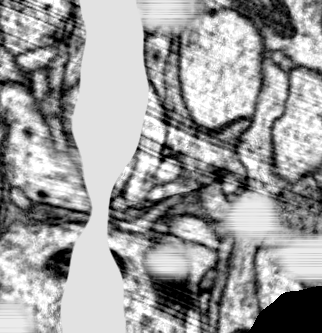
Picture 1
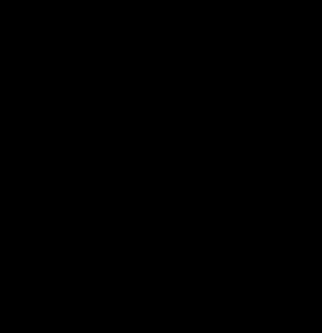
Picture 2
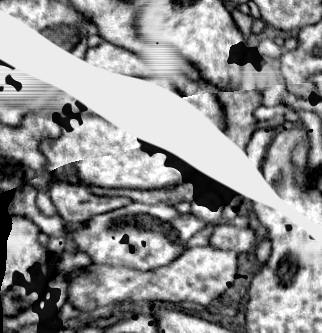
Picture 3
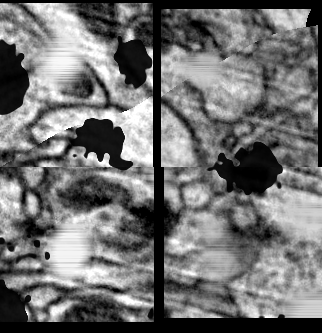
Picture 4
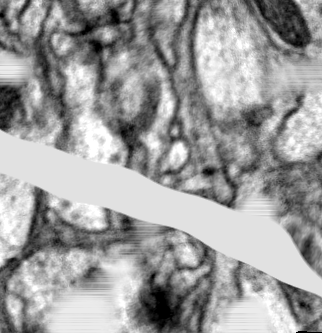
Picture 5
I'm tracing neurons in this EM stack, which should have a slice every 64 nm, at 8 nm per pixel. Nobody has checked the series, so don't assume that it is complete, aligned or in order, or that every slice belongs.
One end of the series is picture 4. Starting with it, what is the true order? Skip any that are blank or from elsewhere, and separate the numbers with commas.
4, 3, 5, 1

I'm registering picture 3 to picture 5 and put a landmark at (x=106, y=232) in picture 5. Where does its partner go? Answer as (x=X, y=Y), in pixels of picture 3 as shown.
(x=239, y=255)

